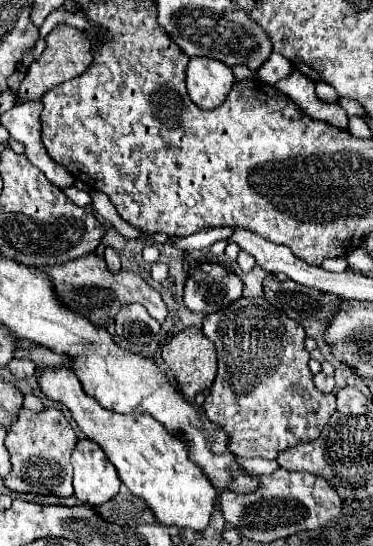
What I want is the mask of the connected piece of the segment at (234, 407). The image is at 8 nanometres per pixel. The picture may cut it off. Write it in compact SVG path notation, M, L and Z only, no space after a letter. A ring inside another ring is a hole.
M242 297L224 311L206 315L202 331L218 351L218 373L202 407L206 417L228 433L228 449L234 455L276 459L280 451L320 437L330 415L336 411L336 397L332 393L324 395L312 385L314 375L308 367L310 353L304 347L306 333L300 323L280 313L266 299Z

